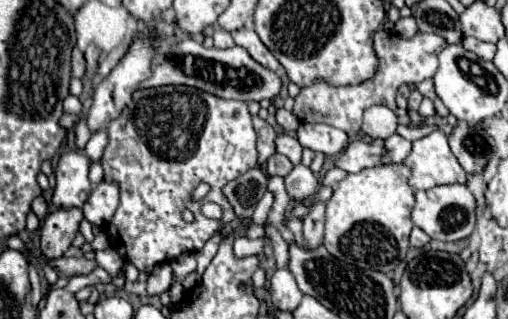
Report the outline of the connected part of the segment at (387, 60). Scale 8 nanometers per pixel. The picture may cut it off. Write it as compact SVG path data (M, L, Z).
M376 31L374 33L374 51L378 57L378 71L372 79L366 79L364 83L358 85L348 85L348 87L336 87L330 85L324 79L318 79L316 83L302 87L300 93L296 95L296 103L292 113L302 121L302 123L326 123L332 127L338 127L348 133L350 139L354 139L360 133L360 123L362 123L362 113L364 109L372 105L386 105L392 111L396 109L396 93L402 83L422 83L424 79L434 77L438 71L438 53L446 47L446 41L434 33L416 33L412 39L402 39L394 31Z

